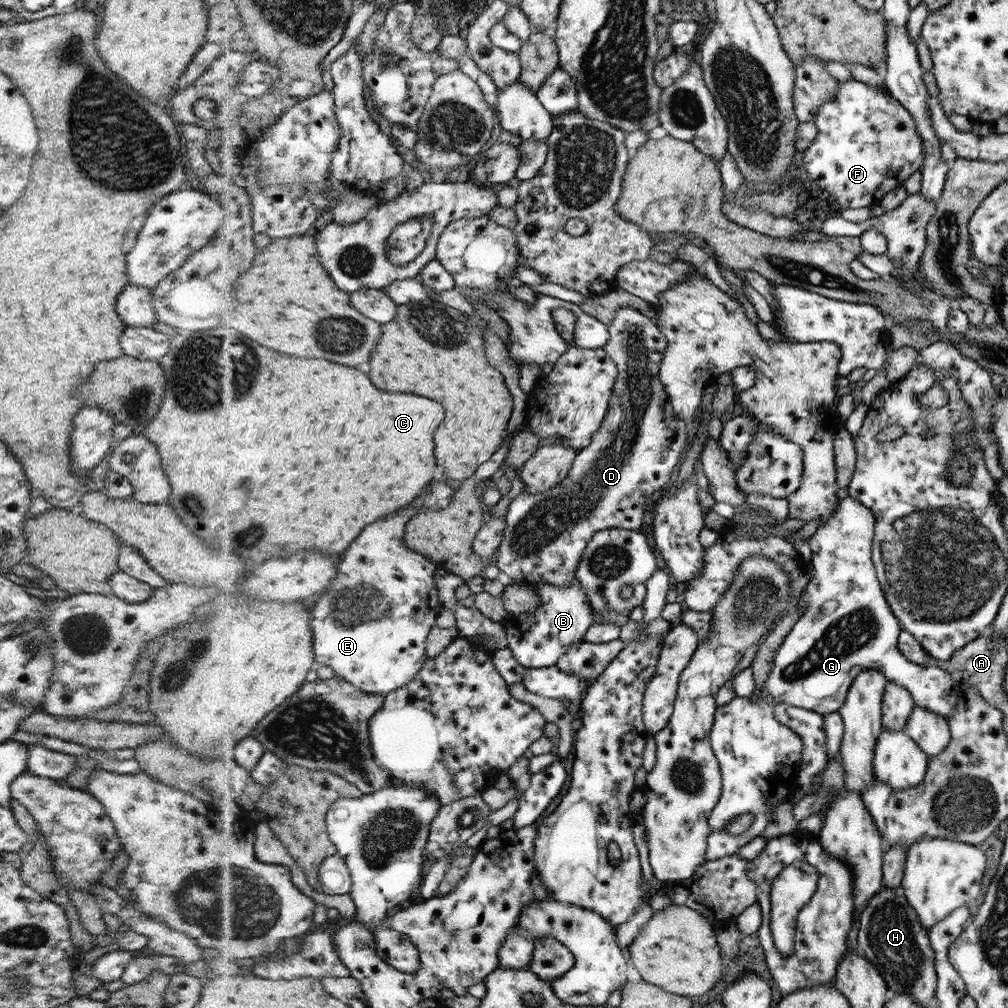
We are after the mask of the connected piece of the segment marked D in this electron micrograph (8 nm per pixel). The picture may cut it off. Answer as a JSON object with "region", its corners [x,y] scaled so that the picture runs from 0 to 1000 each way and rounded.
{"region":[[[618,304],[610,310],[603,326],[606,334],[599,346],[612,360],[615,370],[600,418],[597,419],[596,426],[588,432],[585,441],[573,447],[572,455],[561,477],[540,489],[518,488],[505,500],[501,508],[502,522],[493,547],[492,559],[502,576],[527,584],[535,577],[546,577],[554,582],[564,581],[589,530],[601,525],[635,524],[641,512],[639,504],[645,502],[643,494],[659,484],[659,480],[663,480],[665,470],[673,460],[675,448],[678,448],[677,444],[681,440],[681,419],[668,412],[668,402],[655,376],[655,363],[663,343],[660,331],[656,330],[648,316],[625,304]]]}

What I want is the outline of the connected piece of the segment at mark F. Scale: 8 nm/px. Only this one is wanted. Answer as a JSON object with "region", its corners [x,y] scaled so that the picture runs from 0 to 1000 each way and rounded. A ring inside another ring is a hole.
{"region":[[[845,77],[837,82],[831,81],[829,91],[829,95],[813,107],[807,119],[811,125],[811,134],[808,141],[797,150],[798,156],[795,157],[802,171],[799,179],[805,181],[807,187],[813,186],[822,190],[829,209],[872,202],[878,192],[895,186],[906,171],[914,169],[919,149],[917,138],[904,110],[899,109],[877,86],[863,86],[863,83]]]}

